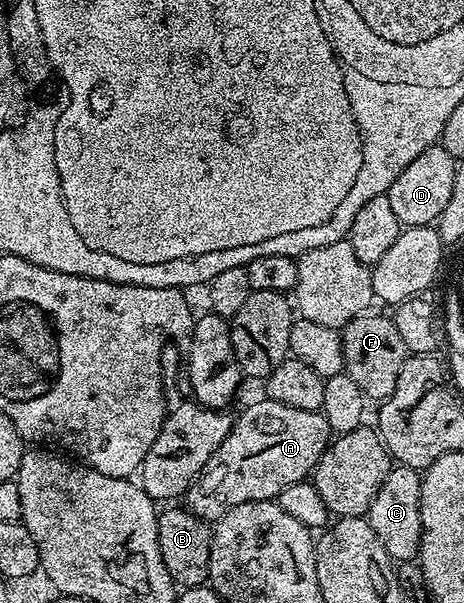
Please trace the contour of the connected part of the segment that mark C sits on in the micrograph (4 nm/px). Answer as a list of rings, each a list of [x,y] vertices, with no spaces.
[[[395,464],[384,479],[376,499],[372,499],[368,520],[372,531],[376,531],[384,551],[398,563],[410,563],[419,556],[422,548],[422,512],[420,495],[422,494],[423,474],[407,465]]]

